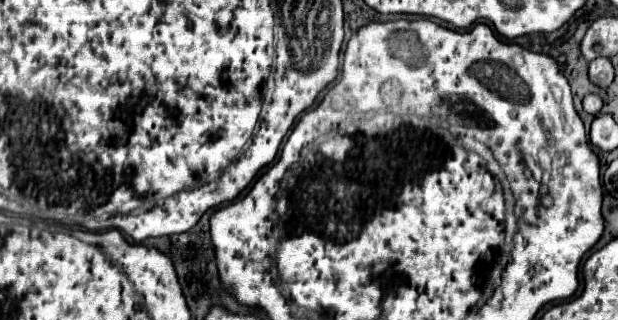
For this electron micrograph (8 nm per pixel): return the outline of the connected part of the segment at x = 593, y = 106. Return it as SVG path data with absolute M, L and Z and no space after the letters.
M586 95L584 97L584 111L590 115L598 115L602 109L602 99L598 95Z

